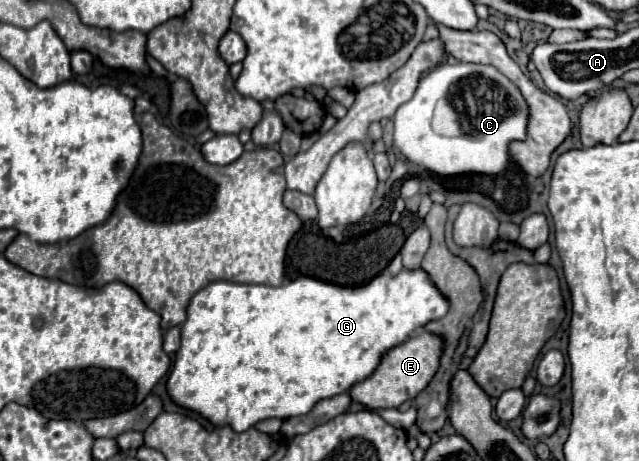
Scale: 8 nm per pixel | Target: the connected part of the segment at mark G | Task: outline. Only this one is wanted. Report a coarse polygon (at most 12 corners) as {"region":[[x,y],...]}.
{"region":[[422,268],[218,280],[166,392],[218,428],[302,416],[442,318]]}

